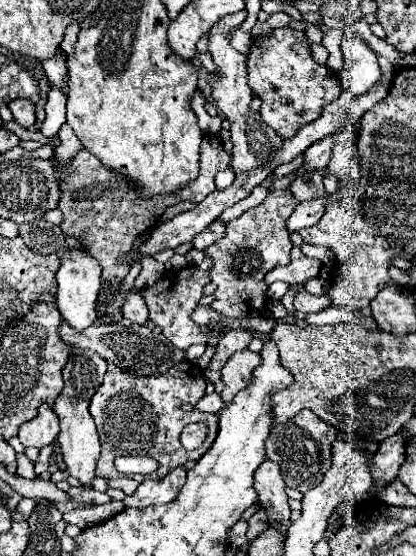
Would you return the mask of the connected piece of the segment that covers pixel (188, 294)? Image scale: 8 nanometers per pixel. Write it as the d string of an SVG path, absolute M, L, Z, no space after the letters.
M186 266L180 272L170 270L162 276L162 280L150 288L142 290L142 296L150 310L150 320L162 328L162 334L180 350L190 348L192 344L206 344L206 332L198 324L192 322L192 312L198 300L204 296L202 288L210 282L210 272L204 272L196 266Z

